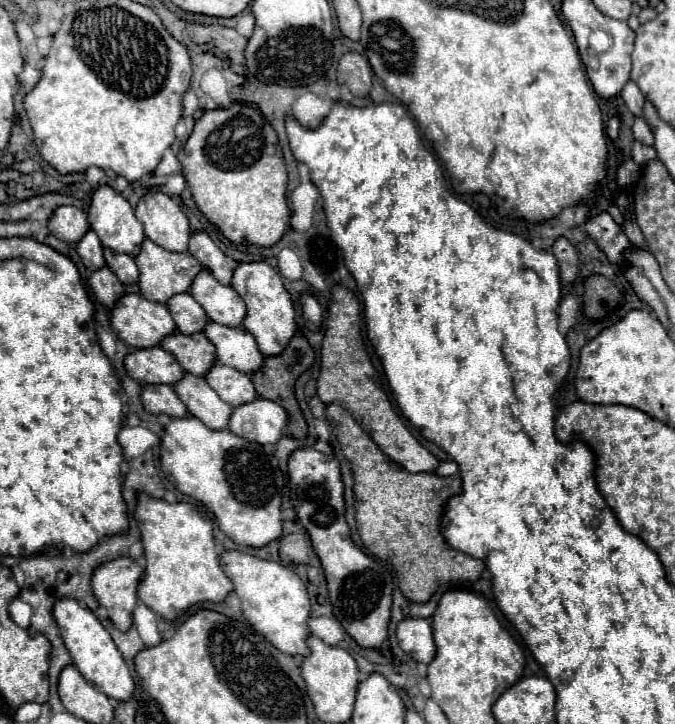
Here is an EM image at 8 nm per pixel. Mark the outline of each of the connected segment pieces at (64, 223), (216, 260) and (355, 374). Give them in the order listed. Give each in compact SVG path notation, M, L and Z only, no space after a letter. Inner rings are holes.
M60 206L50 222L48 222L48 230L68 242L68 244L76 244L82 240L82 236L90 230L90 224L88 224L88 218L82 210L78 210L76 206Z
M206 232L192 234L190 238L190 248L188 252L220 282L220 284L230 284L232 274L234 274L234 262L228 260L228 256L210 240Z
M336 286L332 290L332 300L328 308L328 326L326 336L322 342L322 370L318 378L318 396L324 404L338 404L346 408L356 422L364 428L364 432L392 458L396 464L406 468L408 472L434 472L440 460L430 454L404 426L402 418L394 410L388 392L382 388L386 386L384 374L378 372L364 348L362 342L362 316L360 316L360 302L356 300L354 292Z

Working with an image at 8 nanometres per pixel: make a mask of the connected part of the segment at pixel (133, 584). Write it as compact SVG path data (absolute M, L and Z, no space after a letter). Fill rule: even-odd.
M116 558L106 562L92 576L92 590L110 612L112 624L128 632L132 626L132 612L138 606L138 582L144 576L144 566L132 558Z

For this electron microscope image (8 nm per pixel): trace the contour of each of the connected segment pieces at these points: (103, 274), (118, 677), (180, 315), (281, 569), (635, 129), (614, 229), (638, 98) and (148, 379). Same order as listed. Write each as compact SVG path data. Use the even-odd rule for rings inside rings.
M110 268L96 270L88 280L92 292L96 294L98 302L102 302L108 308L114 308L116 302L124 296L124 284L112 274Z
M64 598L64 602L56 602L54 614L56 614L56 624L60 626L64 644L68 648L68 652L72 654L74 666L80 670L80 674L92 686L96 686L100 692L104 692L108 698L114 698L118 702L130 700L134 694L134 678L132 678L120 650L116 648L108 630L100 624L100 620L88 608L84 608L80 602L66 600L66 598Z
M176 294L166 306L182 334L202 332L208 324L208 316L204 308L190 294Z
M238 550L220 554L220 566L234 584L234 592L242 602L244 618L258 630L268 642L272 642L280 652L290 656L308 656L310 648L306 644L310 636L310 598L306 584L288 566L278 562L268 562L242 554Z
M636 118L636 120L634 120L634 124L632 124L632 134L634 134L636 140L640 140L640 142L646 144L646 146L652 146L652 144L654 144L654 134L652 134L650 126L648 126L642 118Z
M600 212L594 218L586 220L584 228L590 234L590 238L600 246L600 250L610 258L610 262L618 264L620 250L624 250L624 246L630 246L630 240L614 222L614 218L608 212Z
M628 80L620 92L620 98L624 100L624 104L628 106L628 110L634 114L634 116L640 116L642 114L642 104L644 104L644 94L640 92L640 88L636 86L634 80Z
M164 348L134 350L126 356L128 374L140 384L176 384L184 378L182 366Z

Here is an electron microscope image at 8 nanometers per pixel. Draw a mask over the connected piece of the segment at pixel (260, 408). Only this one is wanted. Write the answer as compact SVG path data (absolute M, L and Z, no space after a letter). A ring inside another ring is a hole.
M256 398L250 404L234 408L228 428L248 442L276 444L284 436L286 424L288 414L280 404Z

